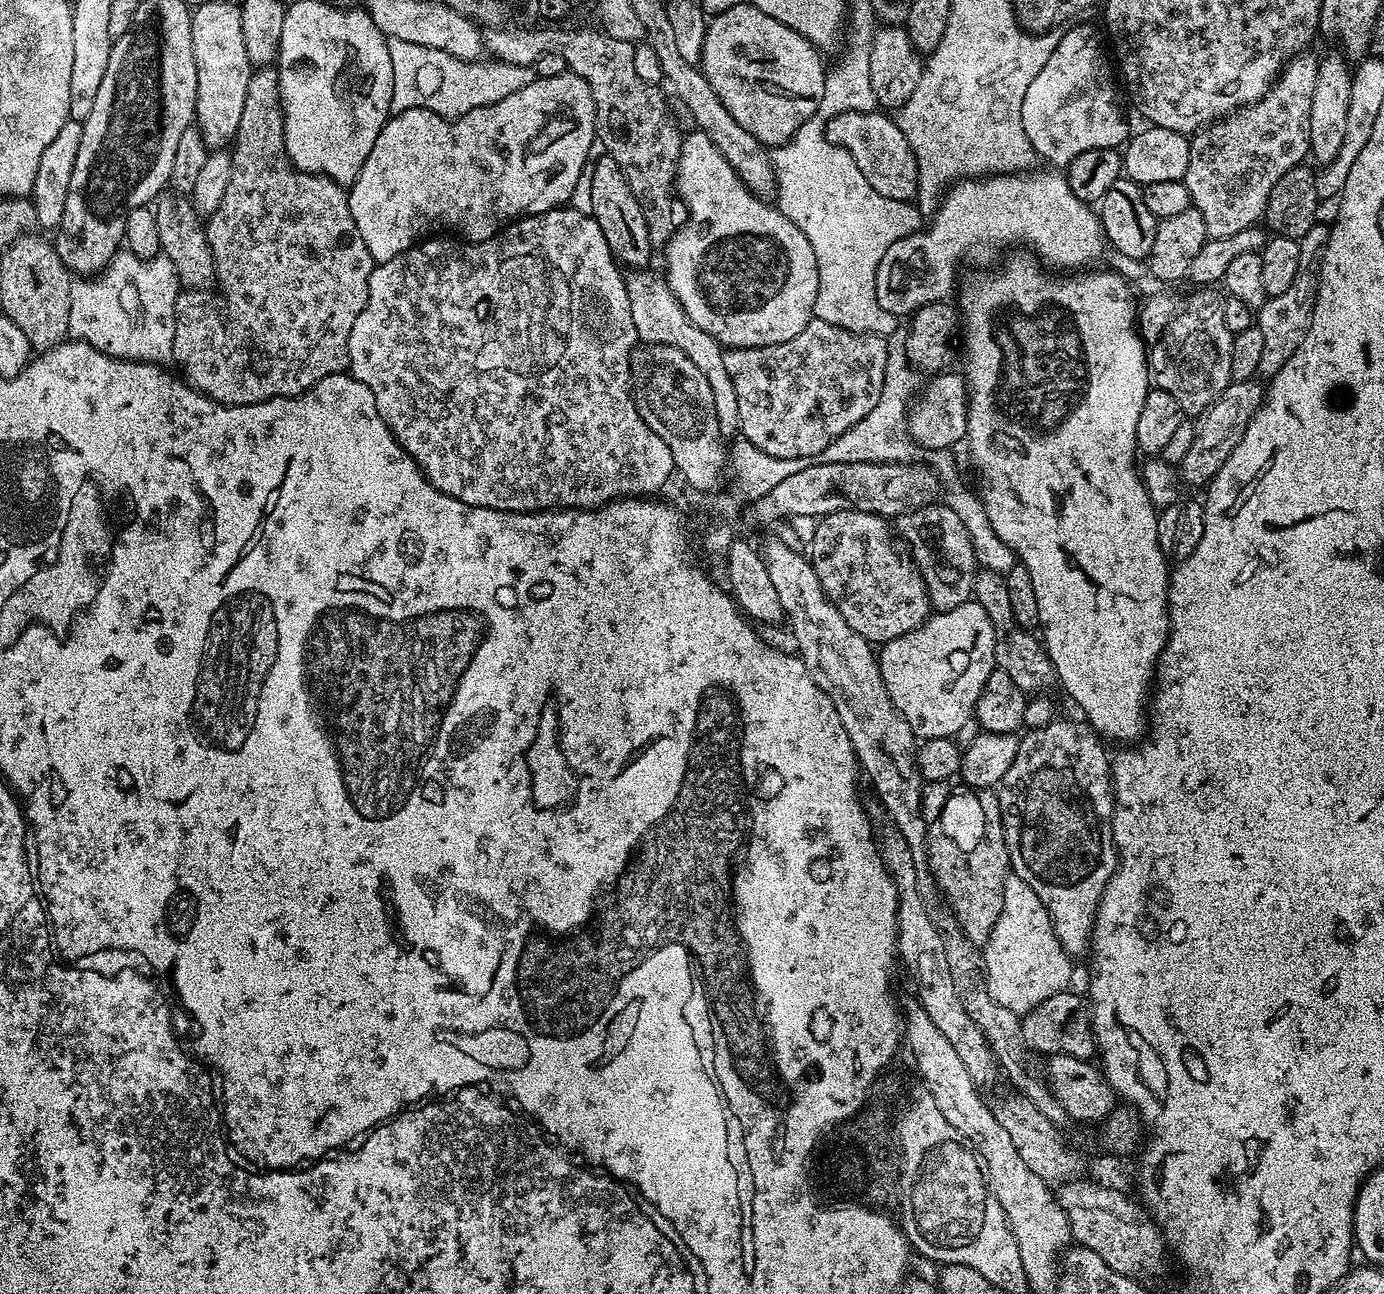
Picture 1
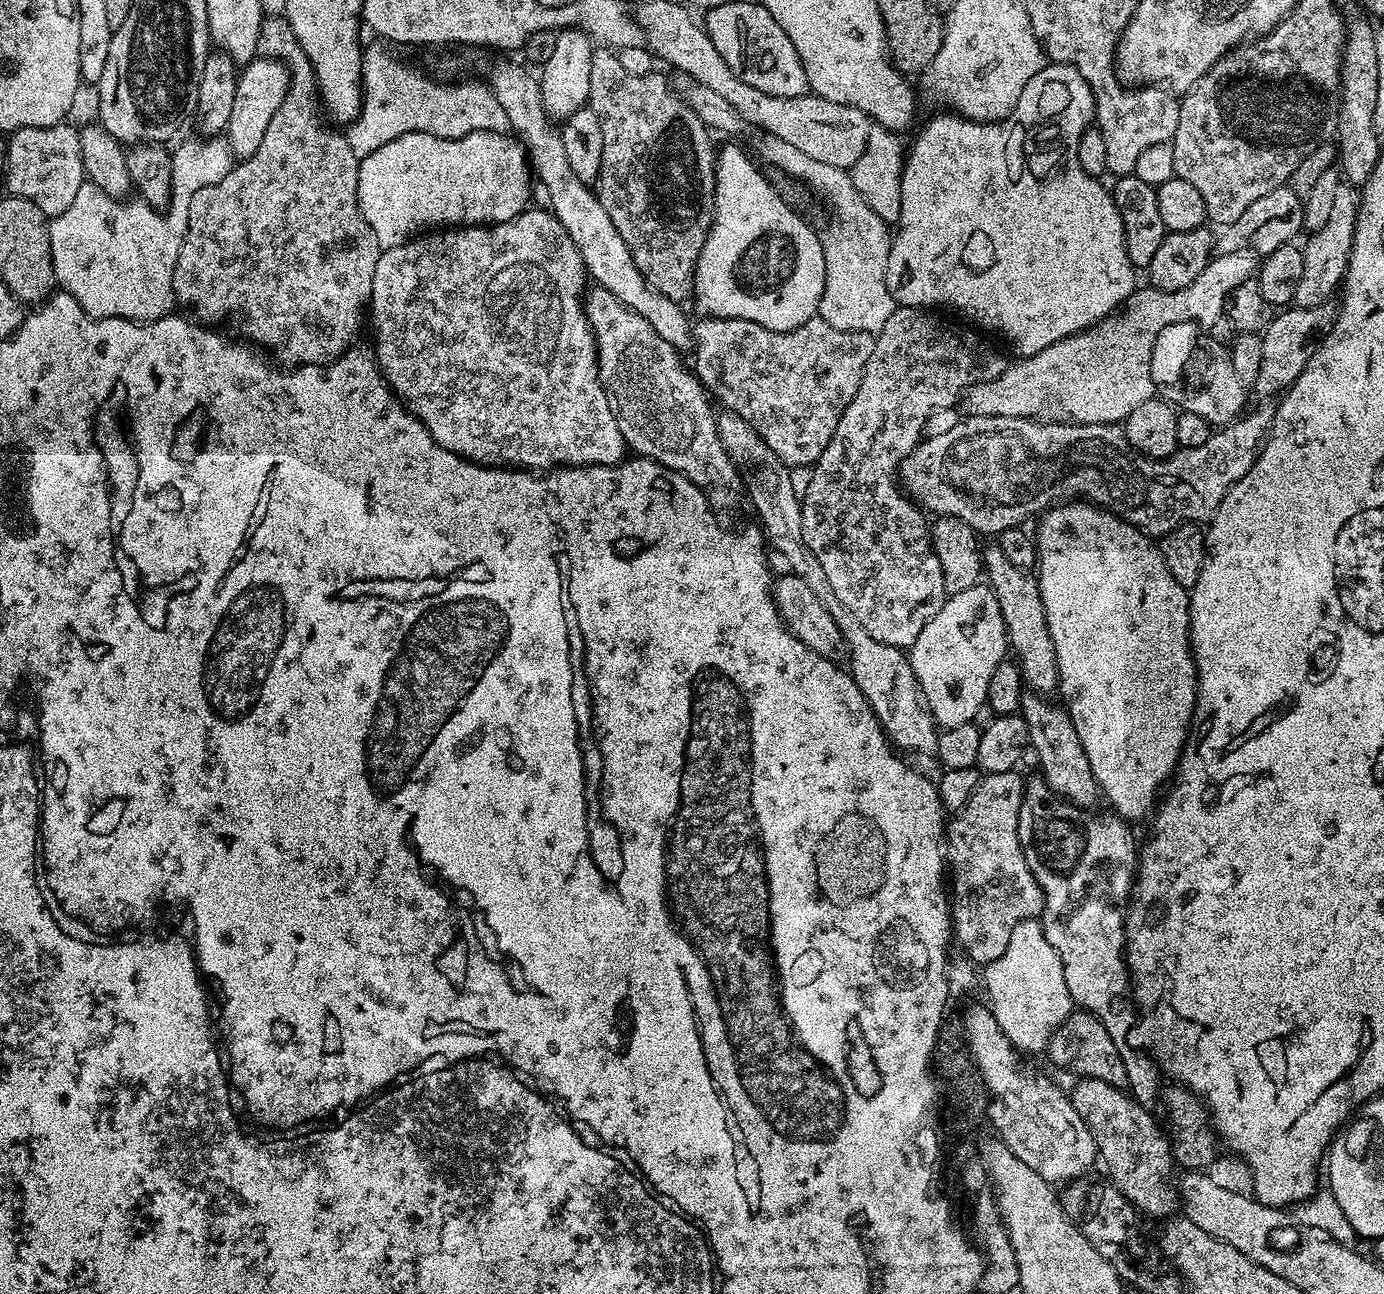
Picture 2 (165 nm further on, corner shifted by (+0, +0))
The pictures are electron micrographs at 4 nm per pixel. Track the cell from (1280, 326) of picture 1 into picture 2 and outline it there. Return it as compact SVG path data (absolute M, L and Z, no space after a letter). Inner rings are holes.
M1340 183L1338 190L1335 191L1335 201L1331 213L1327 216L1326 224L1317 232L1311 233L1307 237L1308 245L1303 245L1302 278L1298 282L1298 290L1294 290L1292 299L1295 307L1309 308L1326 304L1337 295L1338 289L1343 285L1344 275L1350 262L1352 235L1359 209L1357 193L1347 183Z

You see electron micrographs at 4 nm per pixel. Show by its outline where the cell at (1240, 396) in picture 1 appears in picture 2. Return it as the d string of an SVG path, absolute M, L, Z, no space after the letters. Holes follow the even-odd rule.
M1329 302L1310 306L1309 308L1285 307L1277 311L1269 326L1262 333L1262 366L1258 370L1258 378L1254 385L1254 392L1264 396L1260 398L1279 397L1285 390L1291 388L1298 374L1306 370L1306 362L1318 350L1318 346L1330 334L1334 326L1338 308L1335 303Z

